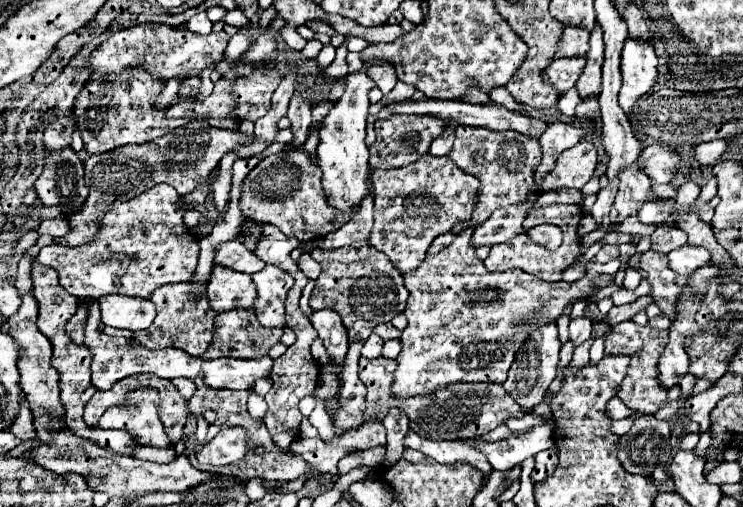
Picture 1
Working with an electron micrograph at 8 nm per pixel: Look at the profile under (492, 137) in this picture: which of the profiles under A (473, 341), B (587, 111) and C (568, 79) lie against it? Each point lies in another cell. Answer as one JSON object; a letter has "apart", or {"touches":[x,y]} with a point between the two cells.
{"A":{"touches":[464,229]},"B":"apart","C":"apart"}

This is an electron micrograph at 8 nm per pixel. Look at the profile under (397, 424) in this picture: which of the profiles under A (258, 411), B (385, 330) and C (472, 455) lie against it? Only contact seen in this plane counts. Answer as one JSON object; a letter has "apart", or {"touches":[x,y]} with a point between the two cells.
{"A":"apart","B":"apart","C":{"touches":[403,439]}}

